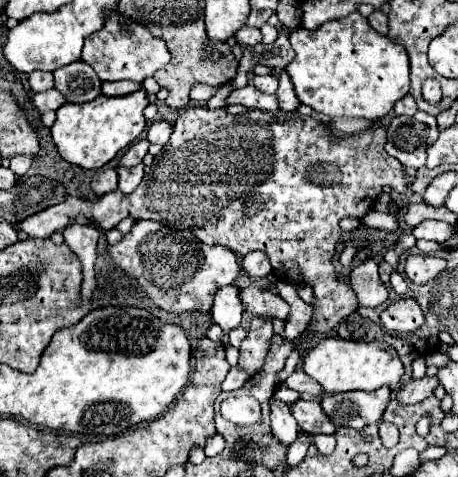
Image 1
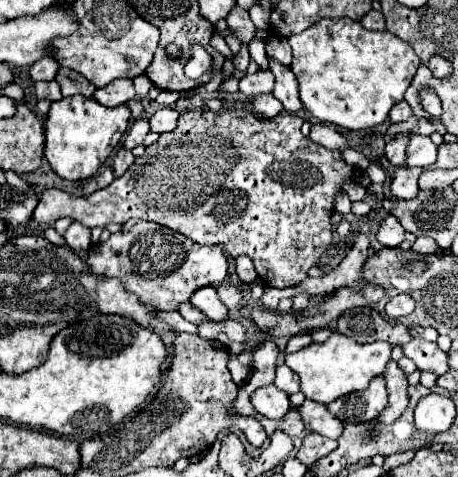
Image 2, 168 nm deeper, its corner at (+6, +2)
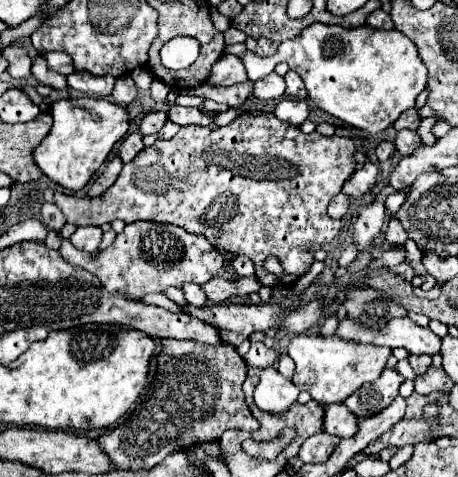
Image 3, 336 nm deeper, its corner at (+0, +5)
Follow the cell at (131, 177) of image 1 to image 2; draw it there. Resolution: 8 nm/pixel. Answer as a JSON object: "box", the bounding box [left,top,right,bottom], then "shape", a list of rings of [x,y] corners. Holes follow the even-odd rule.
{"box":[112,148,134,178],"shape":[[[120,148],[118,150],[118,154],[114,156],[114,162],[112,162],[112,168],[114,168],[114,176],[116,178],[120,178],[132,164],[134,164],[134,156],[132,156],[132,152],[128,152],[128,150],[124,150],[124,148]]]}

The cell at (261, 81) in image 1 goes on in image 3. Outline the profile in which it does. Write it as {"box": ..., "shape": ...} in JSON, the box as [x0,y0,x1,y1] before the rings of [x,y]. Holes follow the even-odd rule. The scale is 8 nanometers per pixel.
{"box":[254,73,286,101],"shape":[[[270,73],[268,77],[254,83],[254,97],[262,99],[262,101],[280,99],[280,97],[284,97],[284,89],[286,89],[284,79],[276,73]]]}

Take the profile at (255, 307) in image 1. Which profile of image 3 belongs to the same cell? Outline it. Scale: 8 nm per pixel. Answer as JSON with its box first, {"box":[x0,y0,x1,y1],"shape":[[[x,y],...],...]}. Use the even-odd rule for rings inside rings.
{"box":[202,277,234,303],"shape":[[[214,277],[212,281],[204,283],[202,289],[204,289],[206,297],[208,297],[208,303],[226,303],[232,297],[234,283],[228,281],[228,279],[222,279],[222,277]]]}

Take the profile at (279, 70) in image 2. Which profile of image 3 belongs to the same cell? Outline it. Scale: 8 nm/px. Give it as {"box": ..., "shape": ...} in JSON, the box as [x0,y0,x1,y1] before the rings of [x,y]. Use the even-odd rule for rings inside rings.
{"box":[284,71,306,99],"shape":[[[288,71],[284,75],[284,79],[286,79],[286,95],[290,99],[306,99],[306,89],[304,89],[304,83],[300,81],[298,73]]]}

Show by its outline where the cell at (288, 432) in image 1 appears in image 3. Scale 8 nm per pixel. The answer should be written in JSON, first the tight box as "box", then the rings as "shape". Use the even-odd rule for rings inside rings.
{"box":[254,367,300,413],"shape":[[[274,367],[258,369],[256,375],[260,377],[260,383],[254,389],[254,403],[262,411],[282,413],[296,401],[300,389],[290,379],[282,377]]]}

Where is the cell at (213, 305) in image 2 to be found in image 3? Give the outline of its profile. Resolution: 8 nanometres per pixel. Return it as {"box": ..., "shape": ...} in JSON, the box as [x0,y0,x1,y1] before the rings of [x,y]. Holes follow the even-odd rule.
{"box":[182,283,206,307],"shape":[[[188,283],[188,285],[182,285],[182,291],[184,291],[184,297],[190,305],[196,305],[196,307],[204,307],[206,305],[206,295],[202,293],[202,289],[194,283]]]}

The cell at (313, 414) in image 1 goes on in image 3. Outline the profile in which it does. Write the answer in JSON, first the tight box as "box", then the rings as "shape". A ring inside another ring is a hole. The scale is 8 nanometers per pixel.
{"box":[324,403,358,439],"shape":[[[342,403],[342,405],[326,405],[324,415],[324,431],[336,435],[340,439],[352,437],[358,433],[358,419],[356,415]]]}

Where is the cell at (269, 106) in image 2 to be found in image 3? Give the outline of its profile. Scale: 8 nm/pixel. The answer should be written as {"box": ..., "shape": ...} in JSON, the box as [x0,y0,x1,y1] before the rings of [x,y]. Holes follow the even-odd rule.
{"box":[274,99,310,125],"shape":[[[282,99],[278,105],[276,105],[276,111],[274,115],[280,119],[280,121],[286,121],[286,123],[292,123],[292,125],[300,125],[308,119],[308,113],[310,113],[310,107],[306,101],[298,101],[298,99]]]}

